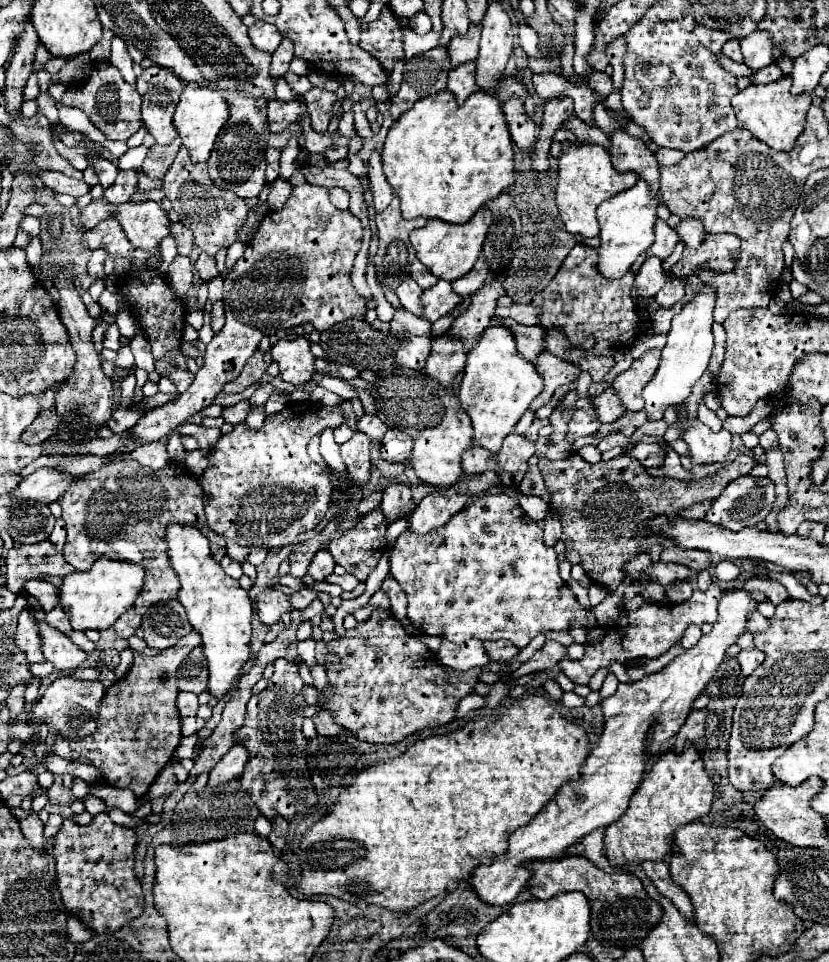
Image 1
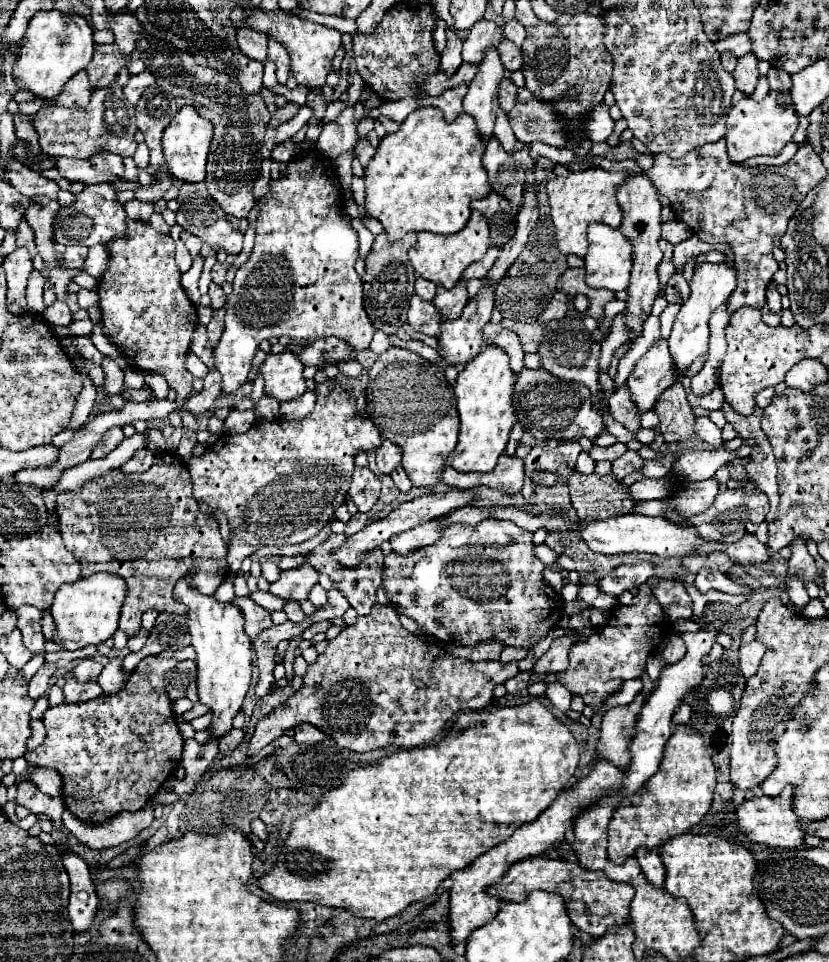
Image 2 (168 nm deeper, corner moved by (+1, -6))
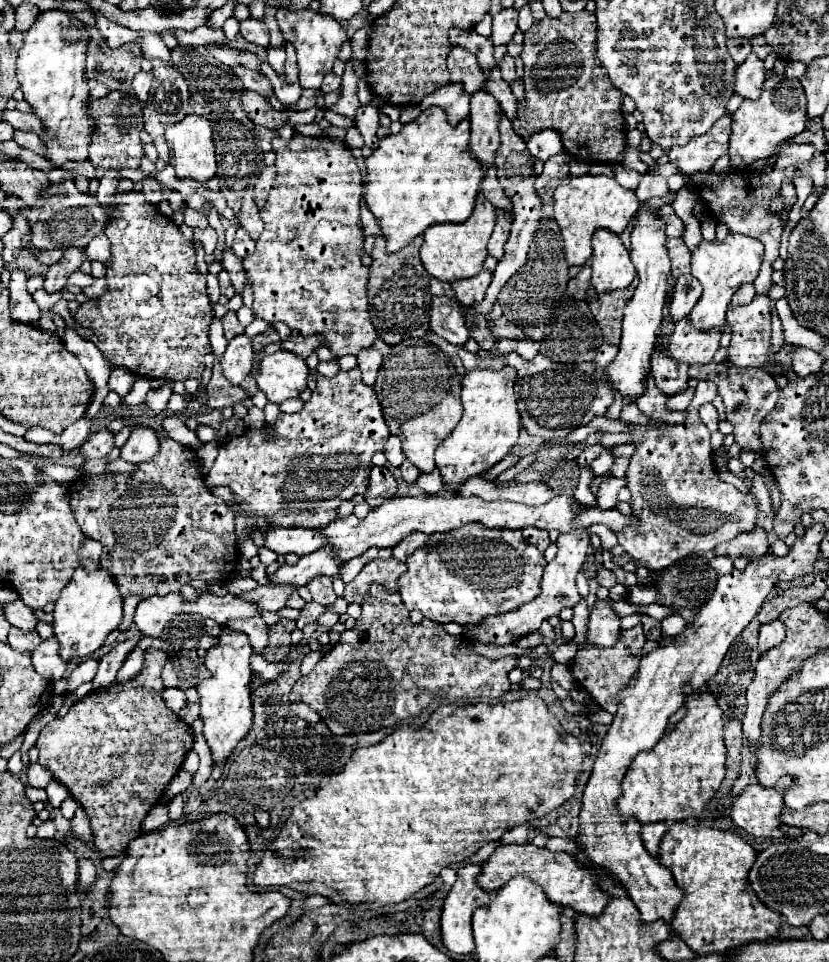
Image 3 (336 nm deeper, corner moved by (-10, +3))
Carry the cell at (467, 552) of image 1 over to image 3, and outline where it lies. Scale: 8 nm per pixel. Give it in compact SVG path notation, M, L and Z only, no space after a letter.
M471 523L431 535L427 545L407 559L409 571L397 583L409 611L419 609L437 623L479 625L487 615L515 611L533 601L539 595L543 565L547 565L543 553L525 543L521 531L487 529Z

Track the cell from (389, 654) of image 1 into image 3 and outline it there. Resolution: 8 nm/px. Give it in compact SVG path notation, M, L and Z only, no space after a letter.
M371 585L367 601L363 601L361 607L363 617L357 619L357 625L341 633L341 641L319 659L309 675L299 677L289 693L291 703L303 701L323 719L329 719L329 729L335 735L367 733L381 727L393 727L393 719L413 719L431 703L455 703L463 699L473 703L473 699L499 699L509 691L511 683L507 673L515 667L517 657L491 661L475 653L465 635L449 635L441 623L425 619L421 625L413 625L399 593L389 593L381 585Z

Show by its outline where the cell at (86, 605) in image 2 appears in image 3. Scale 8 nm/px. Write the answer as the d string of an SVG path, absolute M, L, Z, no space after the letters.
M77 569L73 579L63 587L53 611L53 635L59 639L59 655L65 661L75 661L93 655L105 637L119 627L123 619L123 597L107 573L107 569L85 571Z

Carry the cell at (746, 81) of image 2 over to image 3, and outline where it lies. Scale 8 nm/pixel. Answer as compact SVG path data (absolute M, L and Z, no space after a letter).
M751 53L743 65L739 65L735 69L735 83L733 83L733 91L737 95L741 95L743 99L759 99L761 95L761 87L765 81L765 67L763 61L755 57L755 53Z

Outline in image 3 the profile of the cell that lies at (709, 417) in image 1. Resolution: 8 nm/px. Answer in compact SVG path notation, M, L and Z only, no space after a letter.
M707 403L707 405L703 405L703 407L699 409L699 417L701 417L701 421L707 425L709 431L717 431L719 417L717 417L717 411L715 411L715 407L713 407L711 403Z

